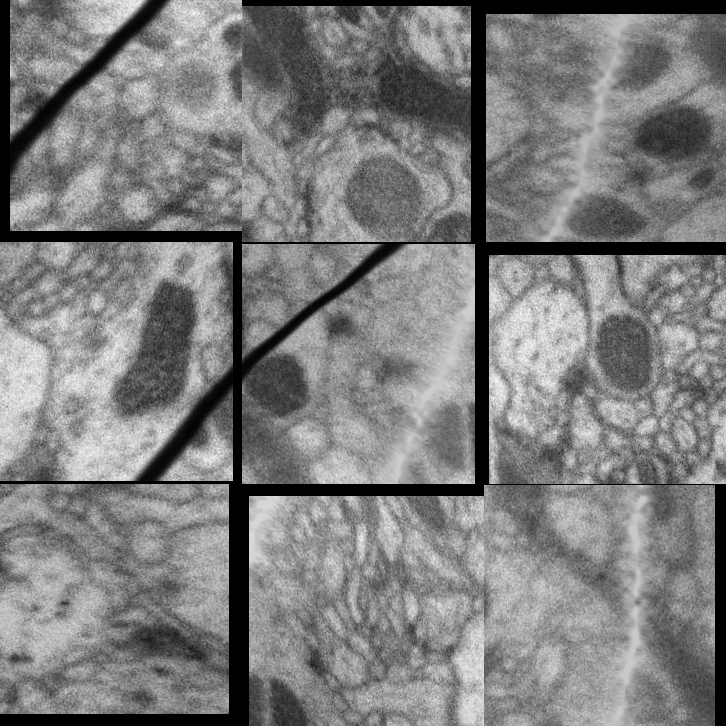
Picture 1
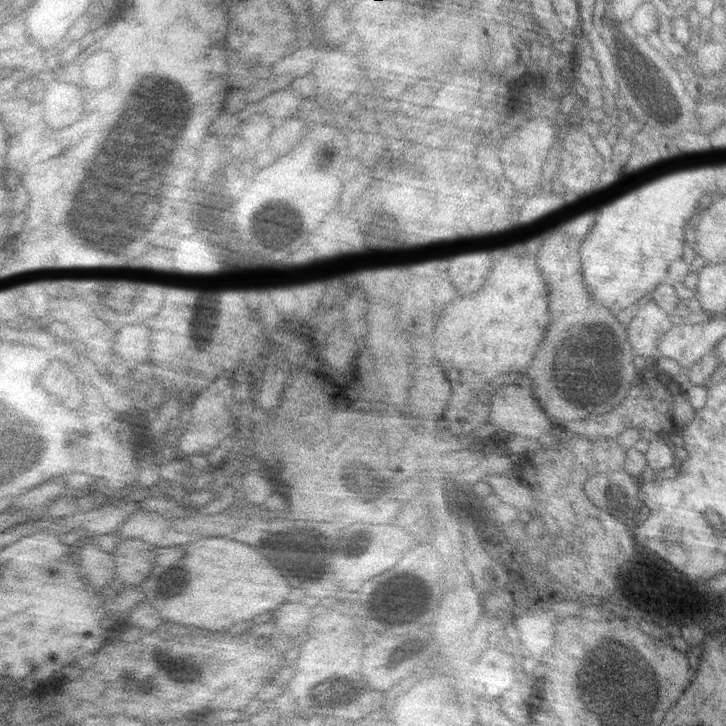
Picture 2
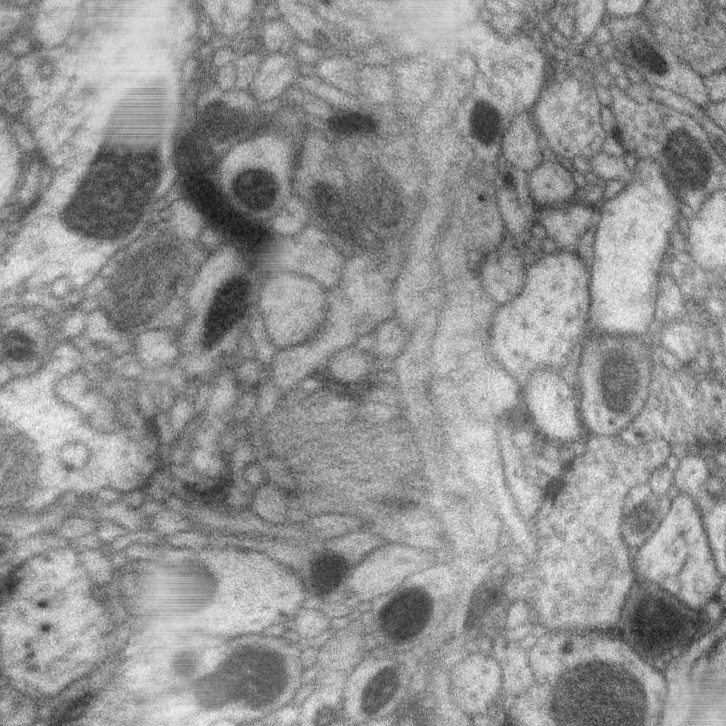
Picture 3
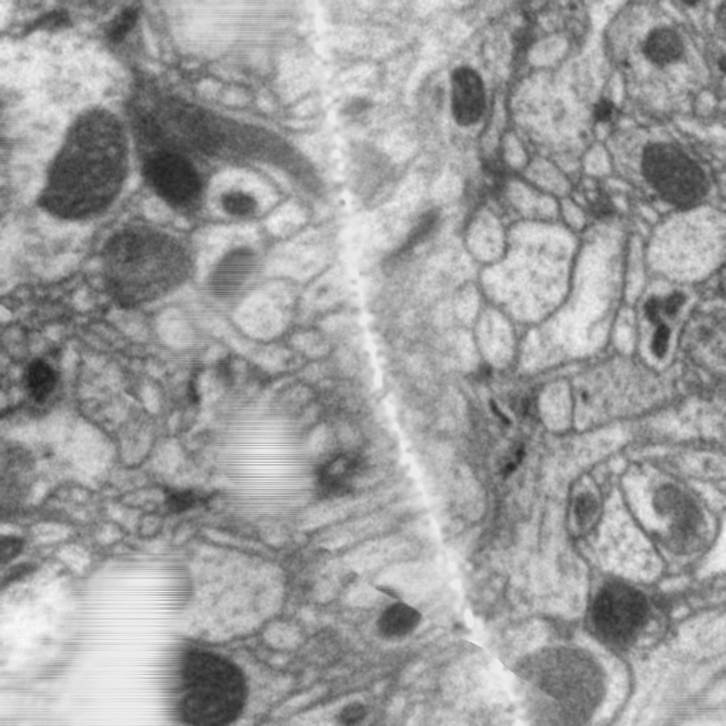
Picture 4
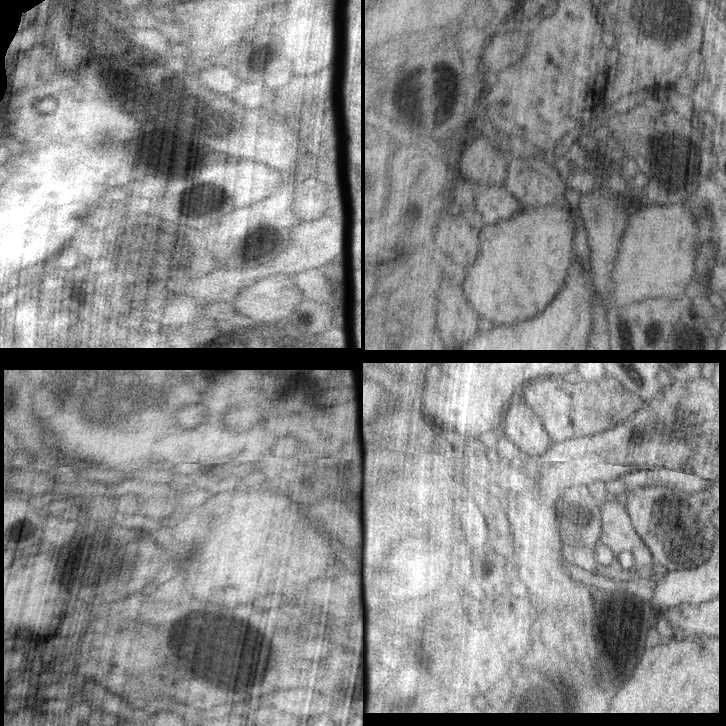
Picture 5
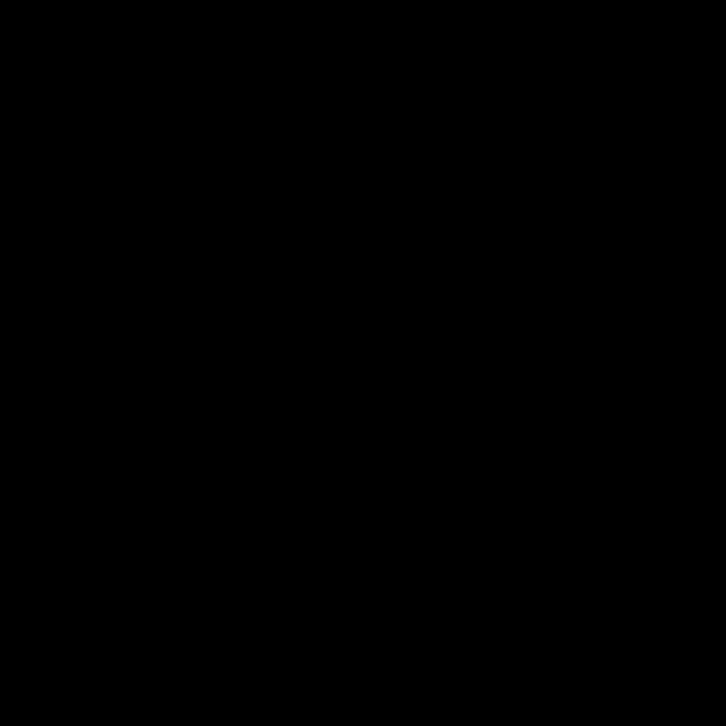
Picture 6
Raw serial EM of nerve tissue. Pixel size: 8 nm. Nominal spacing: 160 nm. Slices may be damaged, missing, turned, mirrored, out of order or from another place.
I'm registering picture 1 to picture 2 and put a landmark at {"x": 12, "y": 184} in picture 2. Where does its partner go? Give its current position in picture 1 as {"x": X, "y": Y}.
{"x": 33, "y": 420}

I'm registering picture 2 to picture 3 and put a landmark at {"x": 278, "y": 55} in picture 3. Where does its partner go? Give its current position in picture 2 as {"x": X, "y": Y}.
{"x": 315, "y": 98}

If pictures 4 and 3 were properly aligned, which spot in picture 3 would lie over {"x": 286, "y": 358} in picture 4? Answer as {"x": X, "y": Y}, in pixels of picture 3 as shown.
{"x": 298, "y": 372}

